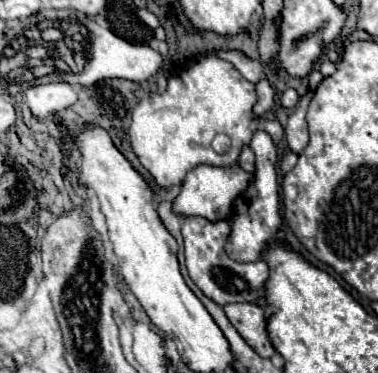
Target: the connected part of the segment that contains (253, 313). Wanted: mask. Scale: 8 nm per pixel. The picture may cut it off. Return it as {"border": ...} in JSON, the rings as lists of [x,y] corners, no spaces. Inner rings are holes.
{"border":[[[234,303],[224,307],[226,317],[234,325],[234,329],[244,337],[244,341],[260,355],[272,357],[276,351],[268,339],[268,311],[254,303]]]}

